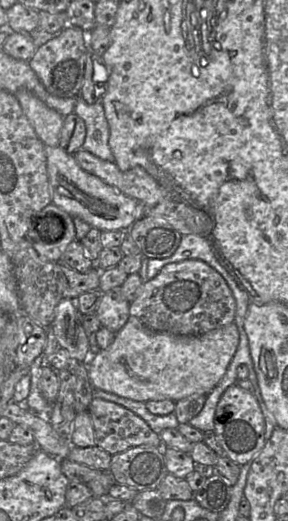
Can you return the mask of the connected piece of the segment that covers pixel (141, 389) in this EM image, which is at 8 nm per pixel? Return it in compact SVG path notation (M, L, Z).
M130 316L108 348L89 356L89 379L95 389L141 402L165 399L176 402L191 395L208 395L225 375L238 344L235 322L200 335L180 336L148 330L138 318Z

